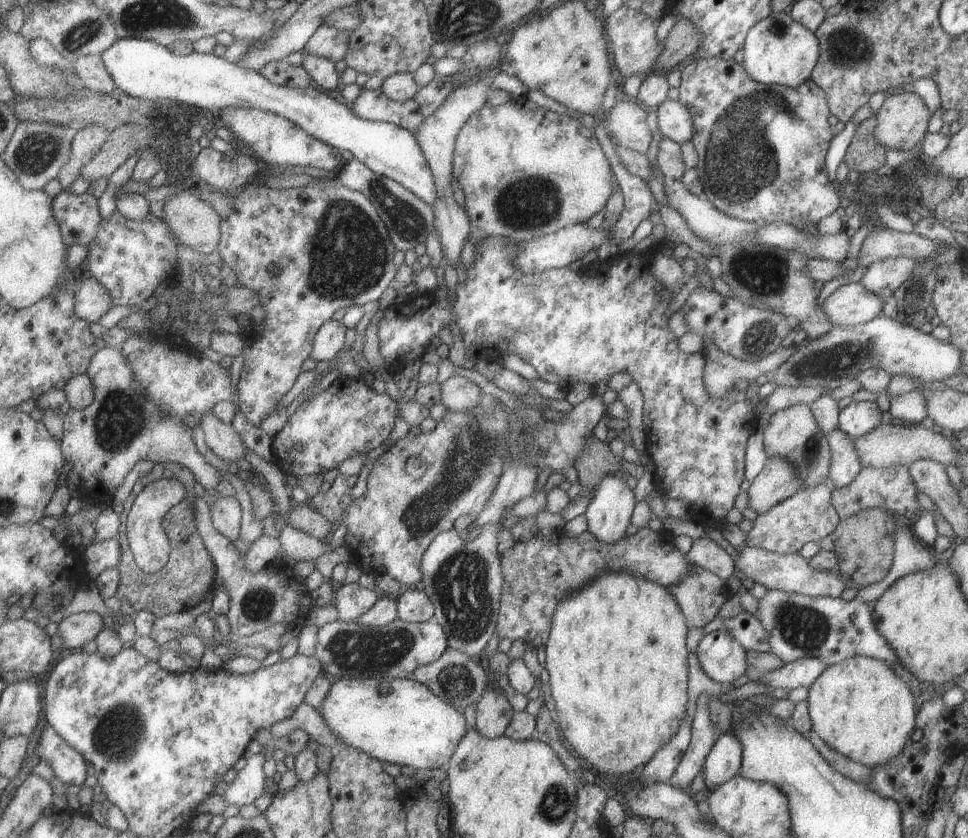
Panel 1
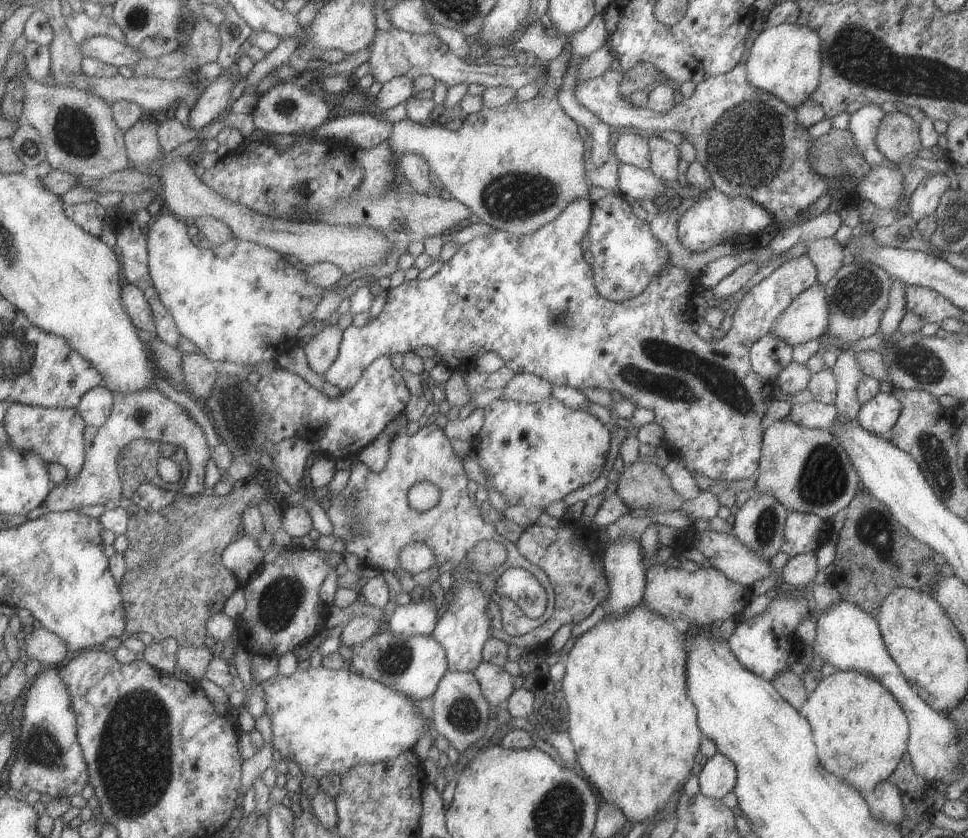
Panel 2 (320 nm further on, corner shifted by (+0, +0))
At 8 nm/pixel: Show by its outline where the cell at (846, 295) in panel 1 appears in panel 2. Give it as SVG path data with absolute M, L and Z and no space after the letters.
M815 282L781 311L769 332L791 346L819 339L825 332L828 310L824 286Z

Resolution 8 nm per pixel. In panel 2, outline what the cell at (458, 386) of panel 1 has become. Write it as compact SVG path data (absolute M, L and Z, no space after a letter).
M531 373L513 375L507 382L501 399L534 403L552 396L552 384Z

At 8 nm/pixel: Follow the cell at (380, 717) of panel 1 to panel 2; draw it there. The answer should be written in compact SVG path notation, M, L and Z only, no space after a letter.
M322 665L316 668L309 667L308 669L299 669L290 676L278 674L266 681L262 681L261 686L263 688L263 699L266 702L265 710L268 711L273 723L274 748L280 752L283 759L292 760L297 763L304 776L313 776L318 782L332 773L344 776L349 769L361 763L378 763L397 758L409 749L413 749L420 734L429 733L428 723L416 713L415 702L411 697L405 696L403 693L397 692L395 689L385 686L381 684L381 682L373 680L368 676L362 675L359 672L351 672L351 670L346 668L330 669Z

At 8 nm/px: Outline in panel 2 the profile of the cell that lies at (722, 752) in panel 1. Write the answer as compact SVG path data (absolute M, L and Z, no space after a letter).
M716 752L699 769L699 793L703 796L720 799L733 790L736 783L736 768L726 756Z

